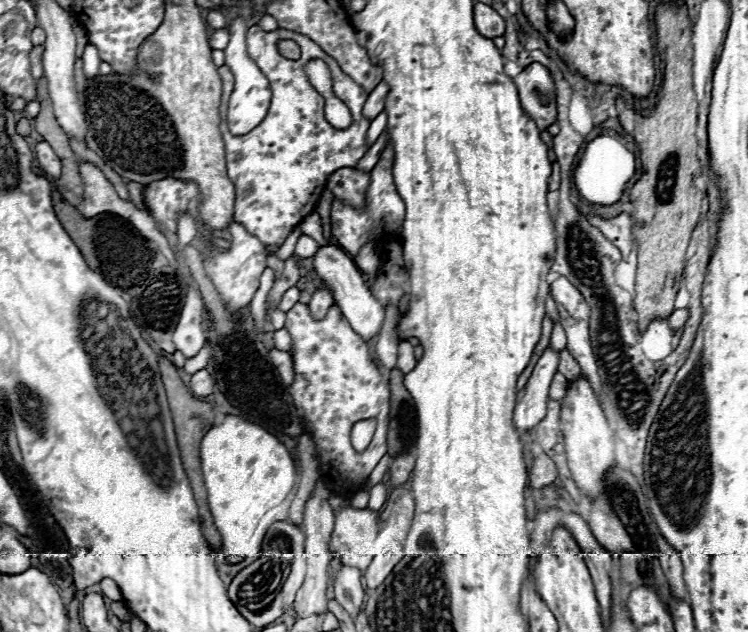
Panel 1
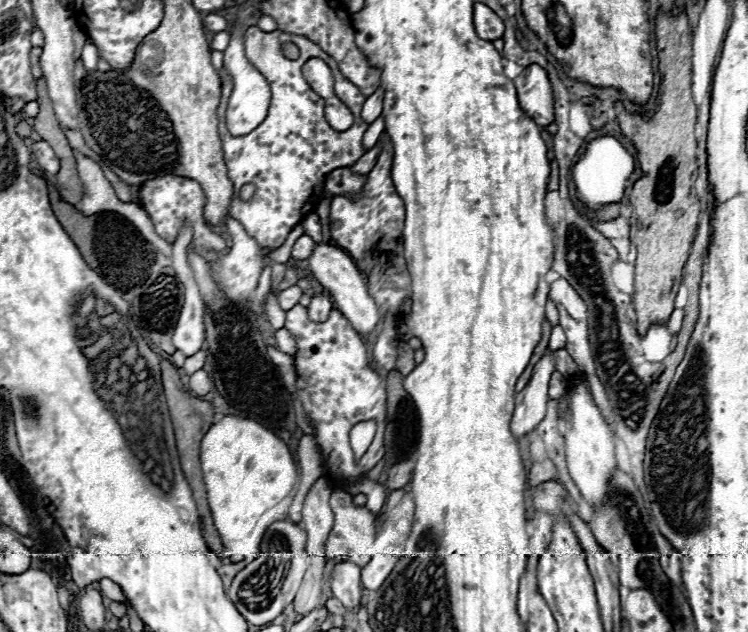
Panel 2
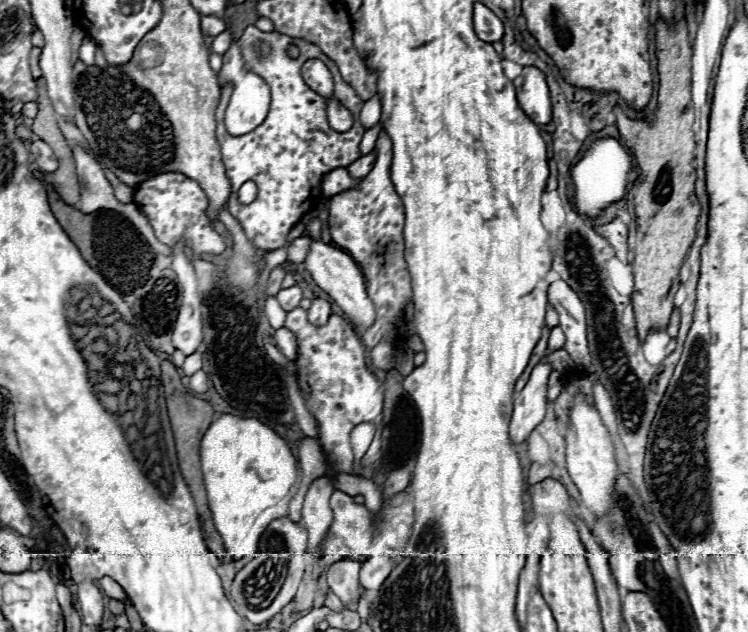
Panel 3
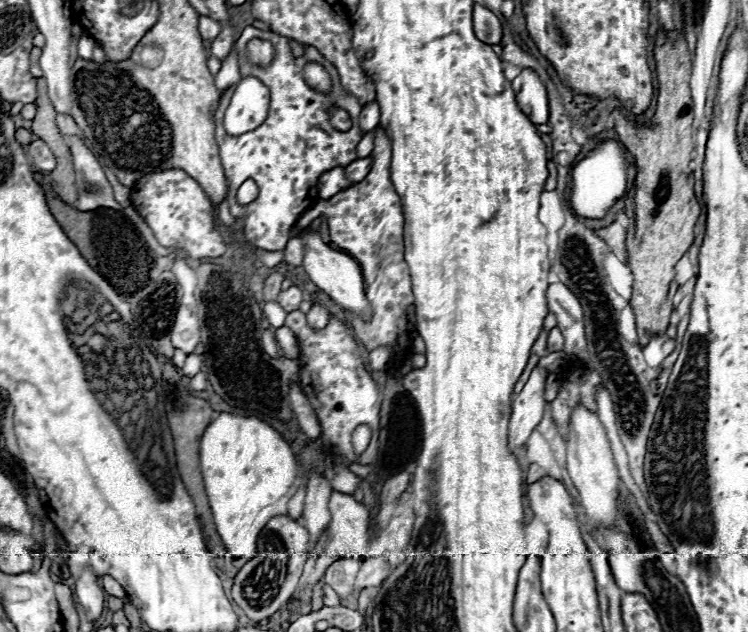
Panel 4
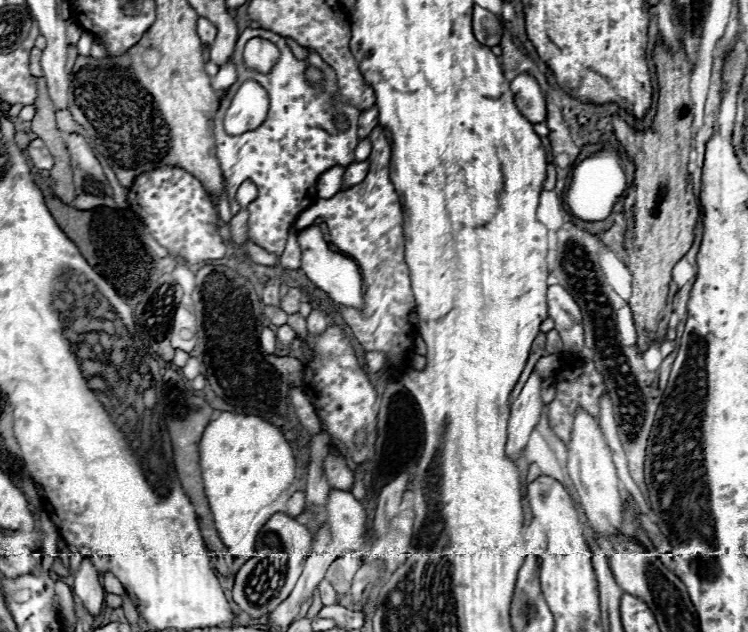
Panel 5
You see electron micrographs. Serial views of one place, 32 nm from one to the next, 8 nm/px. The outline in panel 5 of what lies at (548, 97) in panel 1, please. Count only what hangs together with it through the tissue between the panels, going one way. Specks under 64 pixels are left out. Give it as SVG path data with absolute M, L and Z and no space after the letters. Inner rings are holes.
M522 74L516 76L510 84L512 92L514 92L514 102L516 108L520 110L520 114L524 114L524 118L528 118L528 122L538 124L546 120L546 100L544 94L536 82L536 78Z

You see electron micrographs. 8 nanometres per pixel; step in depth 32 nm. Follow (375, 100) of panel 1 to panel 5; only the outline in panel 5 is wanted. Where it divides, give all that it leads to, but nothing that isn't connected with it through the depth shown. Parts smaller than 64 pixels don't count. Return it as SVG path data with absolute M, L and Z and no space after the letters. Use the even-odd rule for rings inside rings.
M372 106L370 110L364 110L364 112L360 114L360 120L358 120L358 138L364 140L364 138L372 132L372 128L374 128L376 124L378 124L378 108Z

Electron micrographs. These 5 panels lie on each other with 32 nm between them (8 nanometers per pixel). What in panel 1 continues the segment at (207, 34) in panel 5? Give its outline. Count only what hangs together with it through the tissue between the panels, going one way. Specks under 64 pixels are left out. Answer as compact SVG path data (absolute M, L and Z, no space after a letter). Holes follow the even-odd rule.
M210 10L210 14L206 16L206 24L212 28L212 30L222 30L222 28L226 28L226 18L224 18L224 14L220 12L220 10Z

